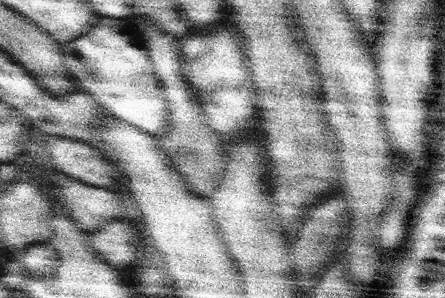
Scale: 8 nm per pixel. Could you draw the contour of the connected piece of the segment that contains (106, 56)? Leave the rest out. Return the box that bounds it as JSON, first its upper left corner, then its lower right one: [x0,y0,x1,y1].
[62,28,172,137]

